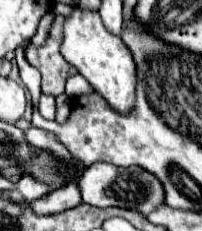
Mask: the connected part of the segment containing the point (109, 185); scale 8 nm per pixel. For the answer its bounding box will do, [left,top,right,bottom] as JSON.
[78,164,164,214]

